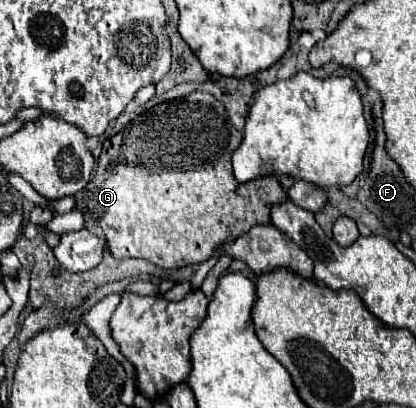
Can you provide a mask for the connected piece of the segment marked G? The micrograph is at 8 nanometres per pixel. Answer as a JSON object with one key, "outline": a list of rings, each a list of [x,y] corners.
{"outline":[[[194,91],[186,97],[154,105],[104,141],[88,187],[76,193],[76,209],[84,215],[84,221],[92,231],[102,231],[114,257],[146,259],[160,269],[186,267],[204,263],[220,243],[236,241],[254,225],[272,223],[270,209],[272,205],[278,205],[282,197],[286,201],[286,191],[278,177],[270,175],[250,183],[238,183],[234,179],[230,155],[242,143],[242,133],[234,129],[230,119],[214,117],[228,117],[224,105],[210,93]]]}

